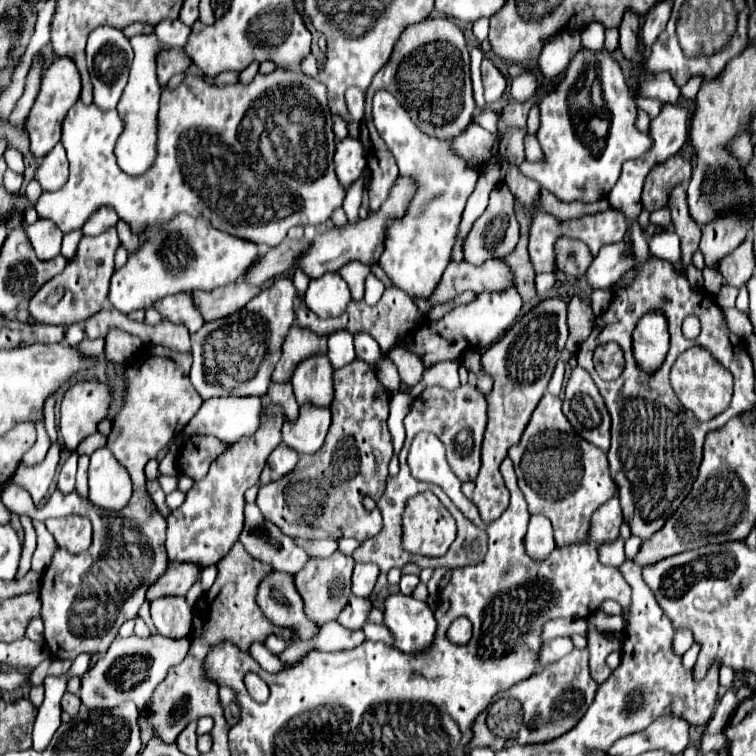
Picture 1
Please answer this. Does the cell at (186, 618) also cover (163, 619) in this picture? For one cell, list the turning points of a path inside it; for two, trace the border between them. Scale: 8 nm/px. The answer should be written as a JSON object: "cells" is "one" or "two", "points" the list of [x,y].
{"cells":"one","points":[[168,621]]}

